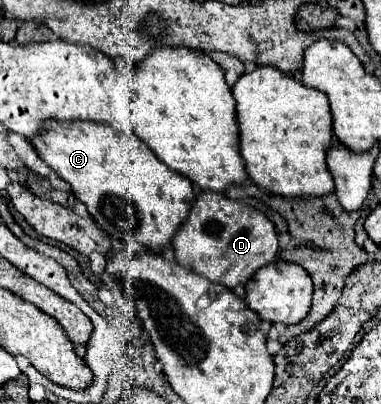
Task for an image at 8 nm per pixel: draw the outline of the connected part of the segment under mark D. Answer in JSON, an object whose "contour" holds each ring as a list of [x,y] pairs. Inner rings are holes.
{"contour":[[[199,191],[199,197],[191,203],[187,219],[173,235],[171,245],[179,265],[191,267],[195,273],[229,289],[239,283],[245,285],[257,269],[273,263],[279,255],[279,239],[273,221],[255,207],[215,191]]]}

